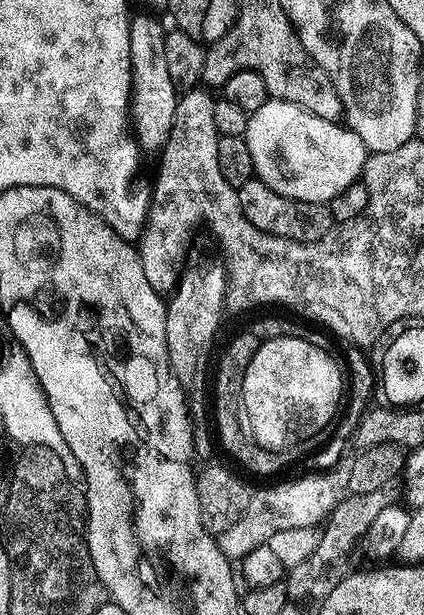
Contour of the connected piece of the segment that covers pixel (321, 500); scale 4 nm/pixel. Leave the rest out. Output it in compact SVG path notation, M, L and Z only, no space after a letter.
M313 475L317 477L301 477L298 481L281 481L270 489L261 489L249 498L249 506L244 515L227 531L216 538L216 544L230 562L240 562L255 547L268 545L275 531L288 531L290 527L317 527L328 518L335 508L333 501L333 481L329 475Z

